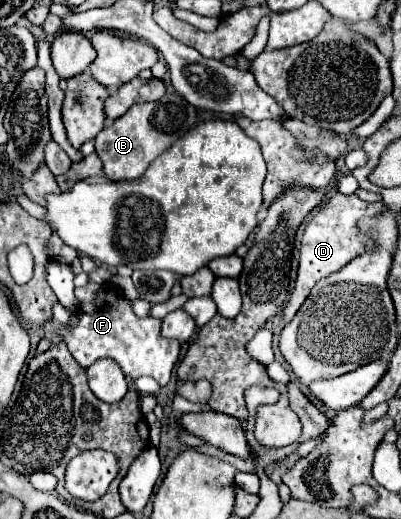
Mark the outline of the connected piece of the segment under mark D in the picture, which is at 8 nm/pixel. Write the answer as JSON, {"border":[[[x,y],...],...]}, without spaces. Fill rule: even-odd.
{"border":[[[333,193],[325,203],[321,203],[321,207],[307,221],[303,237],[301,237],[297,281],[295,281],[291,299],[283,309],[285,323],[289,323],[295,317],[295,313],[299,311],[299,307],[303,305],[309,291],[313,289],[313,285],[319,279],[327,277],[329,273],[339,271],[347,261],[351,261],[351,257],[357,255],[357,251],[363,251],[363,247],[367,247],[367,239],[357,229],[357,219],[361,219],[365,215],[373,217],[373,215],[381,213],[383,209],[385,209],[383,203],[365,203],[357,195],[341,195],[341,193]]]}

